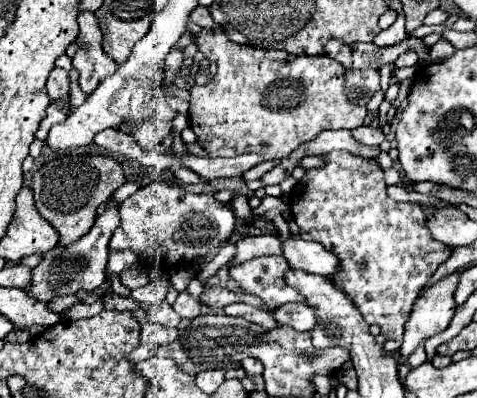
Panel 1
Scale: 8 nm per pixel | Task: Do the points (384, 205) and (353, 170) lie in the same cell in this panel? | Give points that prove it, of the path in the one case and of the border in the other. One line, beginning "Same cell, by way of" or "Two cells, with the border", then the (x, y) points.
Same cell, by way of (363, 193)

